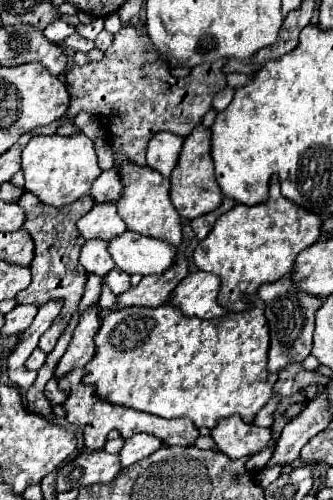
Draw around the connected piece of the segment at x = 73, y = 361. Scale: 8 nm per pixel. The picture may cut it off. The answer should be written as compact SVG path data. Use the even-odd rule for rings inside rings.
M94 306L92 310L86 310L80 316L80 322L74 330L72 342L70 342L68 350L64 352L62 360L58 362L58 366L54 370L56 378L62 378L64 374L72 372L74 368L84 368L92 360L92 356L94 356L94 340L92 338L94 338L98 328L100 328L98 308Z

